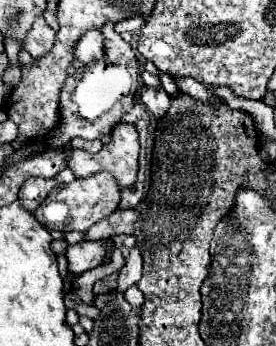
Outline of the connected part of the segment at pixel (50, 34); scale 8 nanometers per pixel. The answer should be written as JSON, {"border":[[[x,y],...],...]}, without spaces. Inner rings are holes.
{"border":[[[44,17],[36,19],[36,25],[32,25],[32,31],[28,33],[28,39],[24,41],[24,49],[32,57],[44,57],[54,47],[54,31],[46,25]]]}

